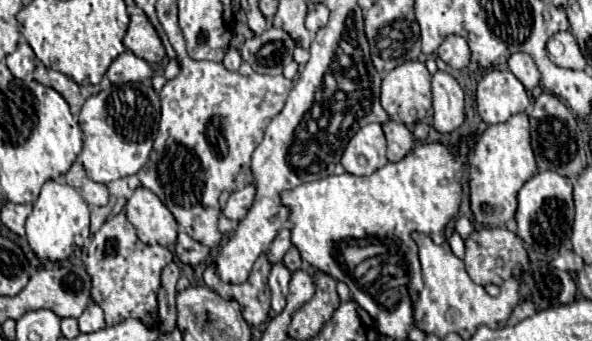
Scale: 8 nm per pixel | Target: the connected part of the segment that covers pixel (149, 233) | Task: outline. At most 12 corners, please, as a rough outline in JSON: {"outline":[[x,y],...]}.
{"outline":[[146,187],[134,189],[126,217],[142,243],[176,243],[178,223]]}

